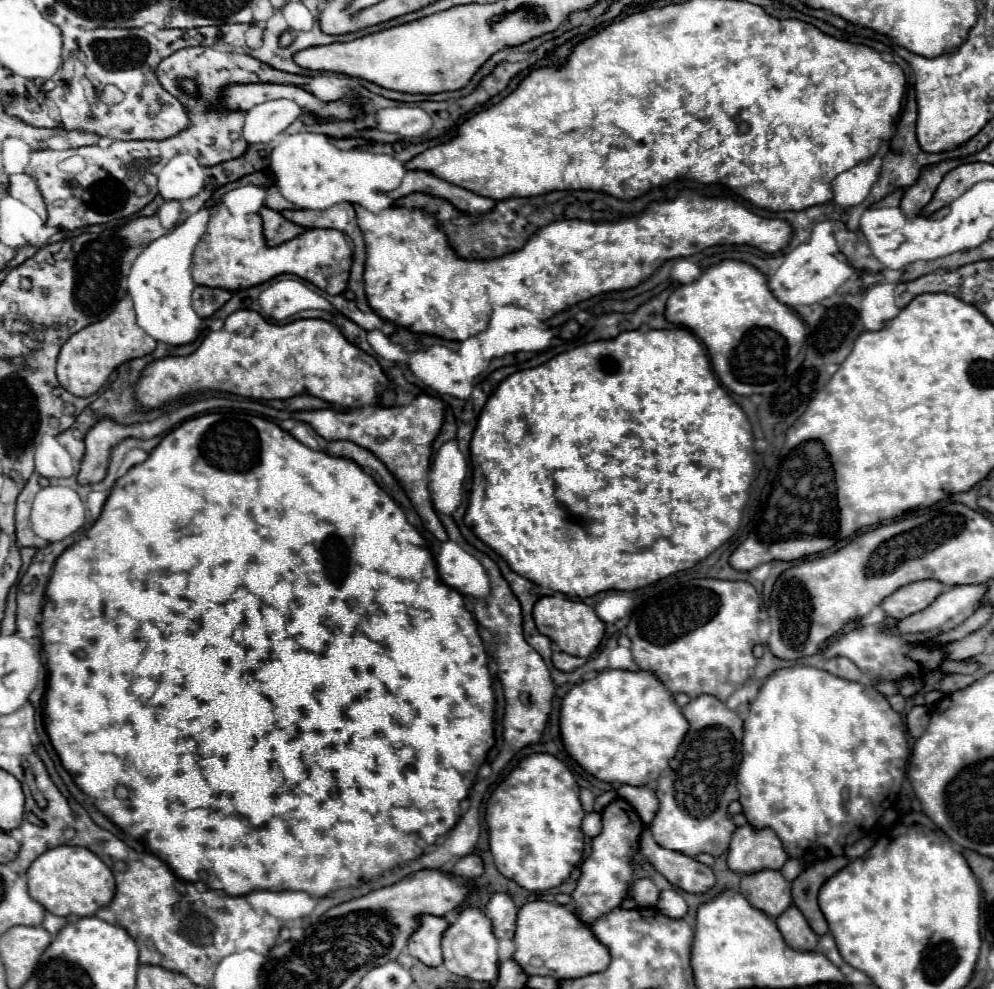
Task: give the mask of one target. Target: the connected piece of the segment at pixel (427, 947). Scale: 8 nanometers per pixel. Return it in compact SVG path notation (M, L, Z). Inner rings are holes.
M432 914L420 916L420 926L408 938L408 952L410 956L418 958L426 966L440 966L442 964L442 950L440 940L444 930L448 928L448 920Z

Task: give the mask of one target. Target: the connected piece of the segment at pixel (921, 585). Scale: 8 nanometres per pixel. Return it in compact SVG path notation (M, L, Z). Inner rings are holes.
M918 580L918 582L906 584L904 588L898 588L892 596L884 598L880 606L888 616L904 618L930 606L944 590L946 586L938 580Z

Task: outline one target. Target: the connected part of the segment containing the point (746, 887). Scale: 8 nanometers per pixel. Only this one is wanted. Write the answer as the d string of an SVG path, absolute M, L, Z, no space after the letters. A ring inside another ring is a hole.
M760 870L744 874L740 880L740 894L746 896L752 906L764 910L772 918L780 916L792 904L790 884L780 870Z

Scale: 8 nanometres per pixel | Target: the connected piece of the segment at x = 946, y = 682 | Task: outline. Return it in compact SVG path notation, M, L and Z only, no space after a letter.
M946 674L940 682L940 692L950 694L956 690L962 690L966 686L970 686L972 682L976 682L978 676L966 676L966 674Z

